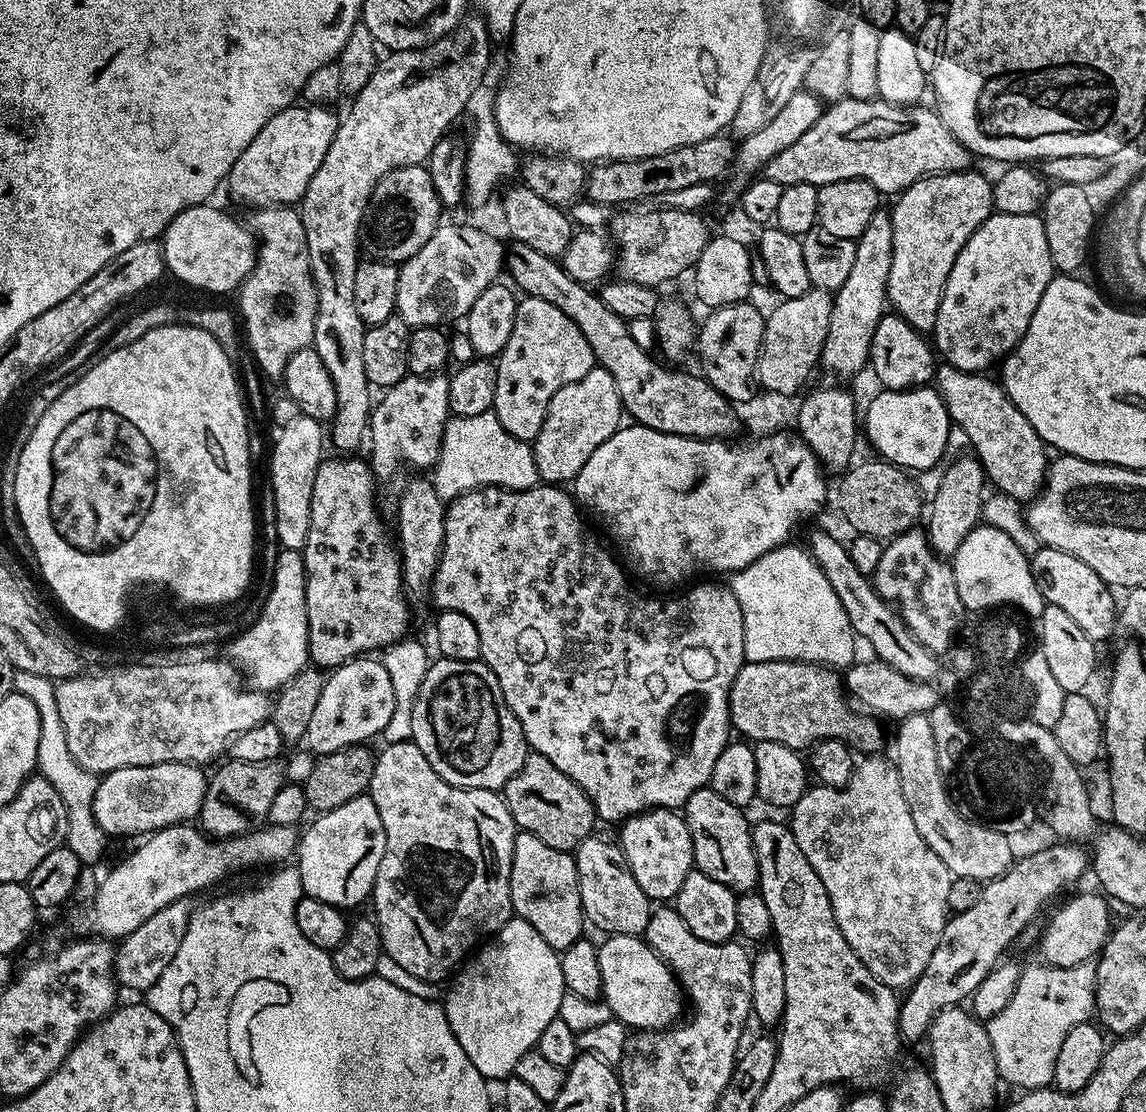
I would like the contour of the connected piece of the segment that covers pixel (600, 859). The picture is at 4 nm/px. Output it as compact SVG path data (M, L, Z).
M599 834L588 836L574 850L576 873L578 874L578 890L584 907L584 919L589 925L601 928L604 934L614 936L640 936L648 925L650 901L647 894L638 886L634 874L628 869L628 863L619 843L603 840Z

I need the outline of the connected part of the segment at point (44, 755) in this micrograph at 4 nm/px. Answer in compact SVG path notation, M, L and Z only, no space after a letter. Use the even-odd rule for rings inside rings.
M48 732L48 748L38 748L36 759L37 769L43 764L48 764L48 773L43 776L46 782L58 790L62 802L68 808L68 839L66 846L78 854L81 865L92 866L92 863L104 852L106 837L98 826L96 815L92 809L92 799L96 793L98 783L97 773L86 770L74 760L74 754L70 754L70 746L56 748L56 732Z

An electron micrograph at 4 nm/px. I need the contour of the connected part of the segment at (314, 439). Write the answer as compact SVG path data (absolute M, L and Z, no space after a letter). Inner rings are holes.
M301 414L275 434L276 445L272 448L272 504L276 507L276 536L280 539L281 549L300 550L306 542L306 534L310 534L310 494L314 490L314 474L318 474L318 466L326 456L326 428L321 421Z

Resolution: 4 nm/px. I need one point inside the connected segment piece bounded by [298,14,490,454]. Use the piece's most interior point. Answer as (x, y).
(413, 96)

